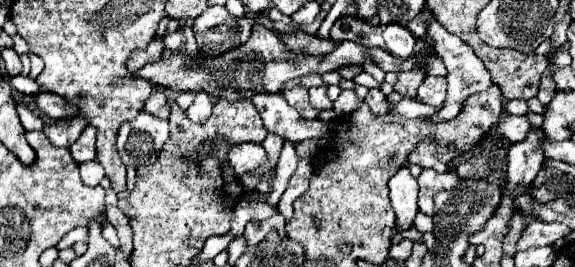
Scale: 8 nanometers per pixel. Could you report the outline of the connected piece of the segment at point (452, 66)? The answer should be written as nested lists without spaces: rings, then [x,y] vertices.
[[[436,19],[430,21],[428,39],[430,39],[432,47],[434,47],[434,53],[438,57],[442,57],[442,61],[444,61],[444,65],[448,69],[448,75],[446,75],[446,79],[448,79],[448,95],[446,95],[446,101],[444,101],[442,109],[436,115],[426,117],[426,121],[450,121],[450,119],[454,119],[460,113],[460,107],[462,107],[464,99],[470,97],[472,93],[486,91],[492,85],[492,79],[488,75],[488,69],[484,67],[484,63],[480,63],[480,59],[472,51],[472,47],[468,47],[460,37],[448,33]]]

